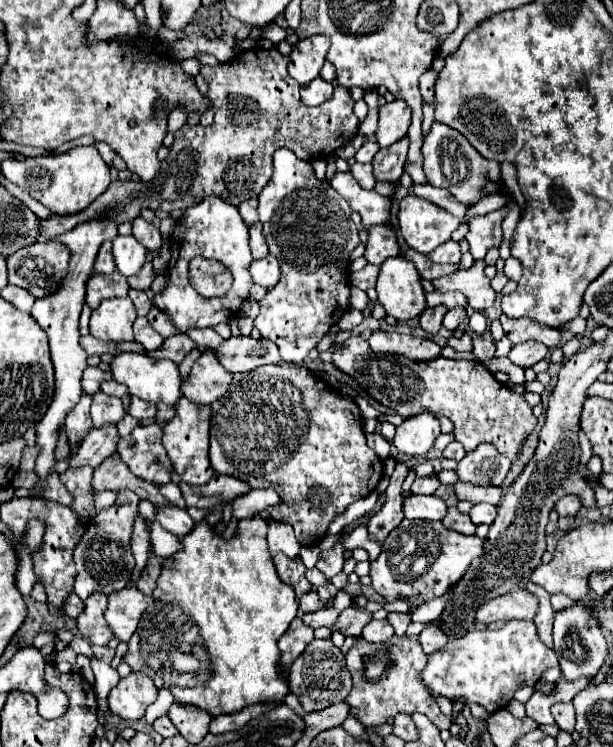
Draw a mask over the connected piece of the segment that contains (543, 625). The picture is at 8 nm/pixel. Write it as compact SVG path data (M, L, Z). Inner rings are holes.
M527 584L525 590L533 592L537 598L539 598L539 612L537 616L533 618L535 620L535 626L537 626L537 632L541 636L541 640L547 644L547 646L553 646L553 640L551 640L551 628L553 628L553 618L555 618L555 612L551 608L551 602L549 602L549 592L547 590L541 590L541 586L535 586L535 584Z

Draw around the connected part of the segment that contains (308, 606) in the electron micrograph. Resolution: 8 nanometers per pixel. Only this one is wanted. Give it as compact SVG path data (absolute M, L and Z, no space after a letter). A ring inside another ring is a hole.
M313 590L299 598L299 610L301 612L315 612L315 610L321 610L321 608L325 608L325 606L321 604L317 592L313 592Z

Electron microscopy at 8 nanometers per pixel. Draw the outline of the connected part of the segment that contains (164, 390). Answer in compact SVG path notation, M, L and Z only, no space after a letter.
M119 354L111 362L111 372L113 378L129 388L133 396L139 396L141 400L147 402L165 402L169 406L175 406L177 400L183 396L181 394L181 376L179 368L173 366L173 362L161 362L153 360L147 354Z

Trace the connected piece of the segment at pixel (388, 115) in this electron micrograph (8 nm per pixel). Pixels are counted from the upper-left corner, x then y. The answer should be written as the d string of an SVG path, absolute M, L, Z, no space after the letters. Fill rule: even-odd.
M393 100L379 108L379 128L375 138L381 148L387 148L407 136L411 124L411 110L403 100Z

